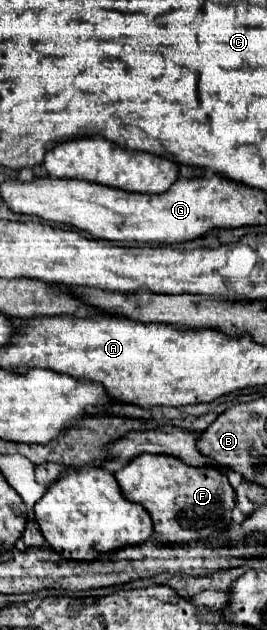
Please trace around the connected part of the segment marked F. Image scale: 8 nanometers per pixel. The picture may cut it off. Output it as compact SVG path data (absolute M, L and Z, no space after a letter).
M140 454L114 476L122 494L148 510L154 522L154 538L160 544L206 540L232 522L234 488L226 474L214 466L188 466L168 454Z

